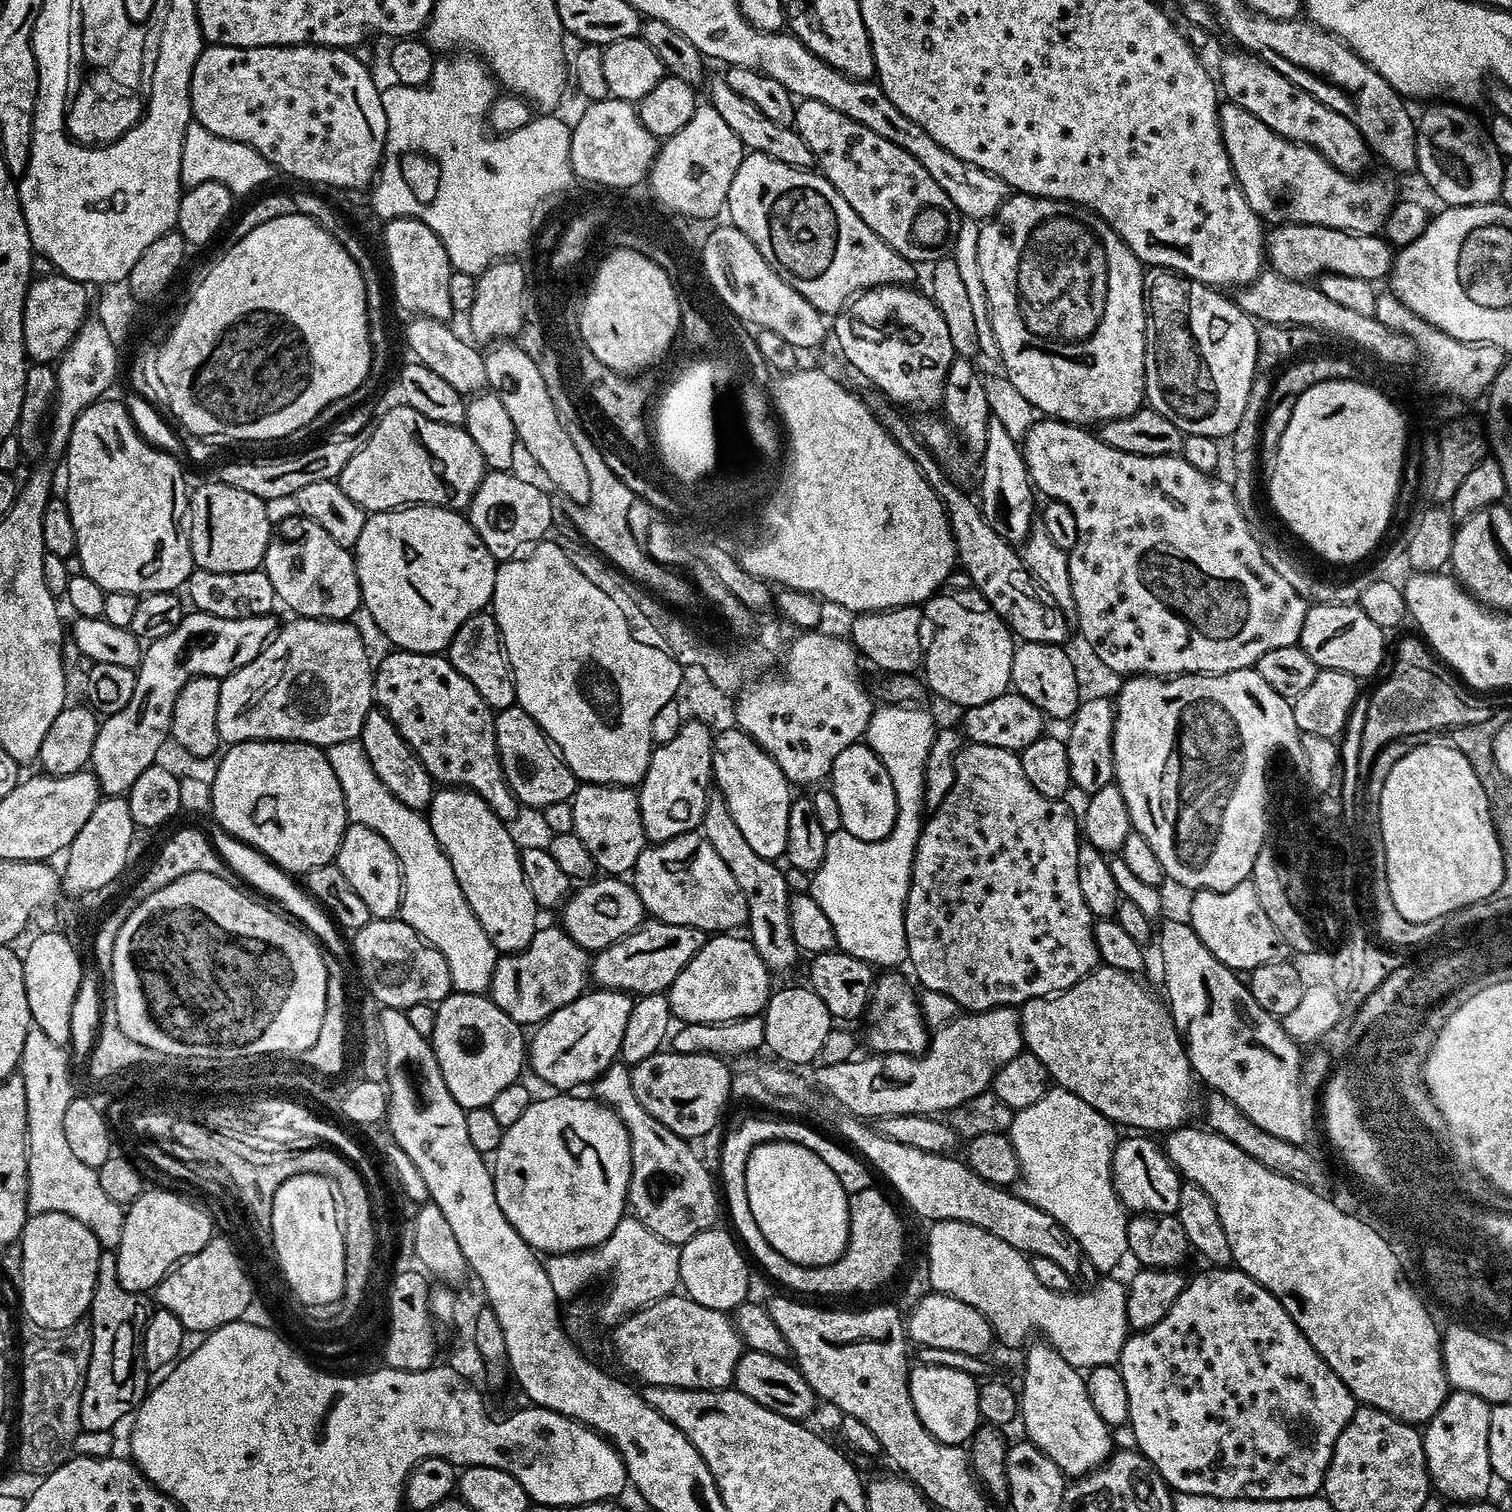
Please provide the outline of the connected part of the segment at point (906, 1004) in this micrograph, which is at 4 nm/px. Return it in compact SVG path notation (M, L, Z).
M884 970L875 977L871 993L863 1013L864 1040L873 1053L901 1052L907 1056L918 1056L928 1046L930 1029L920 1011L917 993L912 993L908 980L900 970Z

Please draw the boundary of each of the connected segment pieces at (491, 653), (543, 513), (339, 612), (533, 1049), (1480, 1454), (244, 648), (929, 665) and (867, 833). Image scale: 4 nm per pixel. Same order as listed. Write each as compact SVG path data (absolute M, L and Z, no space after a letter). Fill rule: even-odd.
M491 611L475 612L454 634L446 649L448 661L482 694L482 698L493 710L510 708L516 704L516 687L512 681L512 670L508 666L508 655L504 653L504 643L500 640L500 631L496 625L496 617Z
M488 470L482 482L468 503L466 515L472 529L482 538L484 545L497 561L511 560L521 551L523 544L535 545L549 535L548 527L552 524L552 500L548 492L537 486L530 486L516 478L513 472Z
M299 514L279 521L278 536L279 539L281 536L284 541L280 545L278 545L279 543L275 545L274 551L267 563L263 565L262 571L270 578L276 591L277 601L281 605L285 604L297 617L309 616L319 620L348 620L356 611L358 613L361 611L360 583L356 573L356 561L349 549L338 546L338 542L334 542L334 538L330 538L330 534L326 534L326 530L322 530L322 526L318 526L318 522Z
M597 987L596 992L585 991L577 1000L554 1010L541 1022L535 1025L533 1034L526 1044L526 1064L544 1084L549 1084L552 1090L576 1090L579 1084L591 1085L597 1077L617 1063L622 1038L629 1021L634 1000L627 992L615 992L609 988Z
M1452 1390L1423 1429L1428 1479L1441 1497L1449 1496L1452 1502L1480 1502L1487 1497L1488 1487L1494 1484L1488 1446L1491 1409L1478 1394Z
M192 610L185 614L182 622L178 622L178 626L174 626L174 630L170 630L170 634L166 634L166 638L151 641L143 649L140 667L136 669L134 694L130 702L126 702L126 706L122 706L118 714L103 717L96 729L90 771L95 774L96 780L100 783L101 793L105 797L124 796L134 786L134 782L138 782L138 774L142 774L142 770L157 763L159 756L156 755L159 754L160 747L166 742L169 743L170 740L174 702L182 686L186 686L186 682L199 676L223 678L229 676L234 670L246 666L246 662L254 662L254 658L258 658L260 651L276 634L278 620L274 617L275 615L269 614L235 620L234 618L218 618L214 614Z
M956 584L946 589L937 591L924 604L925 617L929 617L938 629L924 652L924 680L931 693L933 691L958 708L972 708L1009 689L1016 640L1011 628L972 585Z
M857 742L846 746L846 750L842 750L838 758L834 758L830 787L834 798L838 798L843 831L863 840L881 840L890 834L890 830L896 825L896 785L894 778L886 774L886 766L882 766L882 762L868 749L867 743Z

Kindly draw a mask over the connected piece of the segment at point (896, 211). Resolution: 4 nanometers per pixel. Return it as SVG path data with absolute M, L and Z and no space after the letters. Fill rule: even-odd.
M800 100L794 108L794 127L816 156L819 171L850 202L854 214L907 260L940 260L956 244L962 217L946 190L906 150L866 130L854 118L822 106L822 102Z

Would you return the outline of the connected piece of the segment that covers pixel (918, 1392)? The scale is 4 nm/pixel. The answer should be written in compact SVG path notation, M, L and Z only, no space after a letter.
M920 1364L909 1371L908 1389L922 1426L926 1426L926 1430L930 1430L930 1434L934 1434L938 1442L967 1445L975 1436L976 1429L981 1427L978 1410L980 1384L977 1377L962 1370L950 1370L950 1366Z

